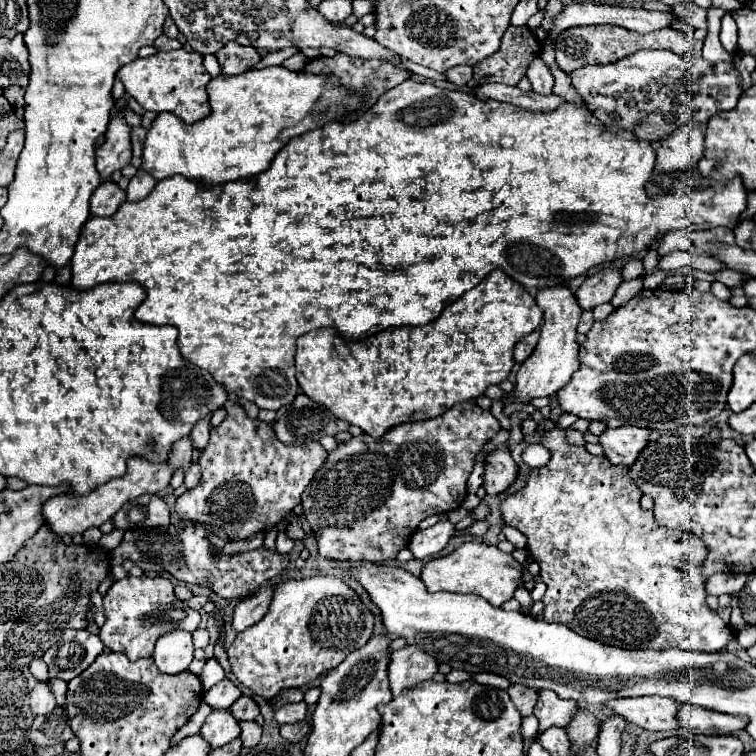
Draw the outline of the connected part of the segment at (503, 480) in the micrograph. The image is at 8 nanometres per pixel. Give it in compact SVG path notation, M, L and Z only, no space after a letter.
M502 443L486 457L482 487L486 489L488 495L498 495L514 481L516 471L518 471L518 467L516 467L514 459L510 457L508 445Z

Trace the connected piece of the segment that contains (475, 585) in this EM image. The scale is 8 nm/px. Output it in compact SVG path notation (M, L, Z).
M462 543L456 551L444 557L430 559L420 575L422 583L430 593L452 591L452 593L474 593L484 597L492 605L502 605L514 595L514 589L522 581L522 569L512 559L512 555L502 553L494 545L486 543Z

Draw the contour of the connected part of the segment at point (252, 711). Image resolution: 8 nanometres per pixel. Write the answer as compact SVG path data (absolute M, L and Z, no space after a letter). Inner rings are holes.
M242 695L230 709L232 709L232 715L238 721L254 721L260 715L258 703L252 697L246 697L246 695Z

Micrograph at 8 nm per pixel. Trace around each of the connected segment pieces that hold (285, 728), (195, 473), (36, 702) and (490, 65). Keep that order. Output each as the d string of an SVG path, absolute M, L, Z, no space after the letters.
M298 721L298 723L292 723L292 725L280 725L280 735L292 743L298 743L306 737L306 733L310 731L308 723L306 721Z
M192 463L184 475L184 485L186 485L186 489L192 489L198 483L200 483L200 467L198 467L198 463Z
M38 683L34 687L34 691L30 693L30 709L34 717L46 717L48 713L52 713L56 707L54 695L50 693L48 683Z
M510 27L504 37L498 53L486 57L474 65L474 79L484 83L504 83L518 85L526 75L528 65L540 55L540 43L528 27Z

